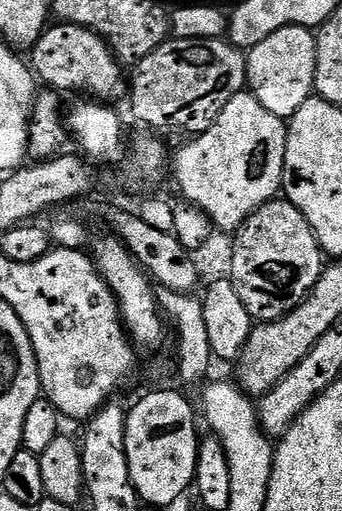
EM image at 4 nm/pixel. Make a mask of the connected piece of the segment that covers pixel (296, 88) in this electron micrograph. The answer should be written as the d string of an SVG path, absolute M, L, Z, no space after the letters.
M284 27L267 41L259 41L247 55L247 87L254 97L275 113L275 117L288 121L297 112L299 105L307 101L317 85L315 69L317 68L317 36L308 27Z

